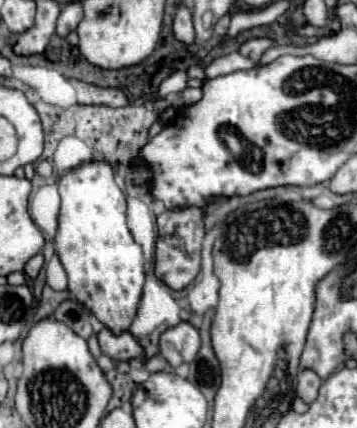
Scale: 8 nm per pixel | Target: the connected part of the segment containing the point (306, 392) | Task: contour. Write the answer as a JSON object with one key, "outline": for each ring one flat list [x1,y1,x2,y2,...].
{"outline":[[301,370,299,376,297,376,297,396,305,404,311,404,317,398,317,392,319,392,321,382,323,380,313,370]]}

